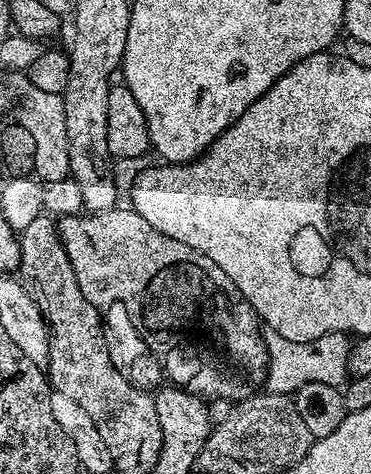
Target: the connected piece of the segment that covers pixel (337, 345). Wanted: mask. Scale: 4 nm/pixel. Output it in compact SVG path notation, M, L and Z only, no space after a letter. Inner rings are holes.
M266 331L264 338L265 345L269 347L269 369L263 385L265 392L289 396L308 383L325 383L338 389L346 383L347 361L351 347L350 337L346 333L323 334L323 338L315 338L311 342L287 342L287 338Z

